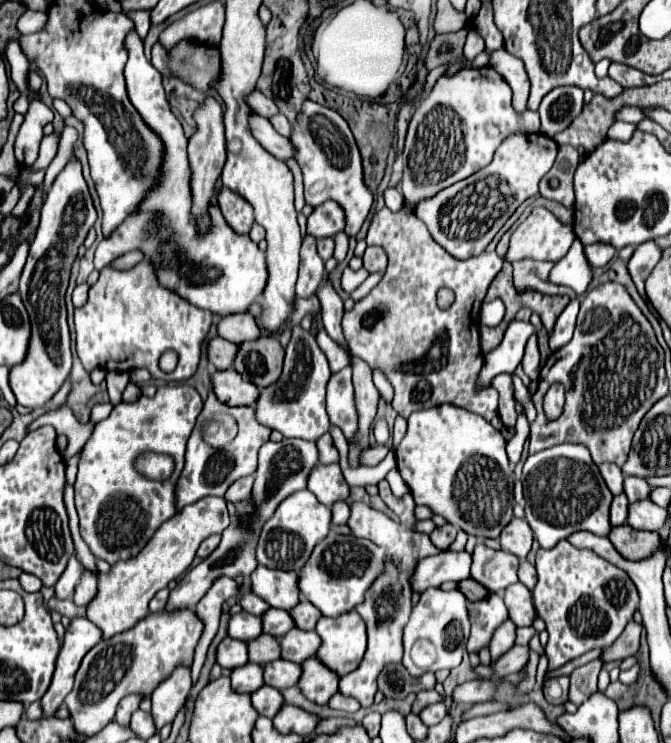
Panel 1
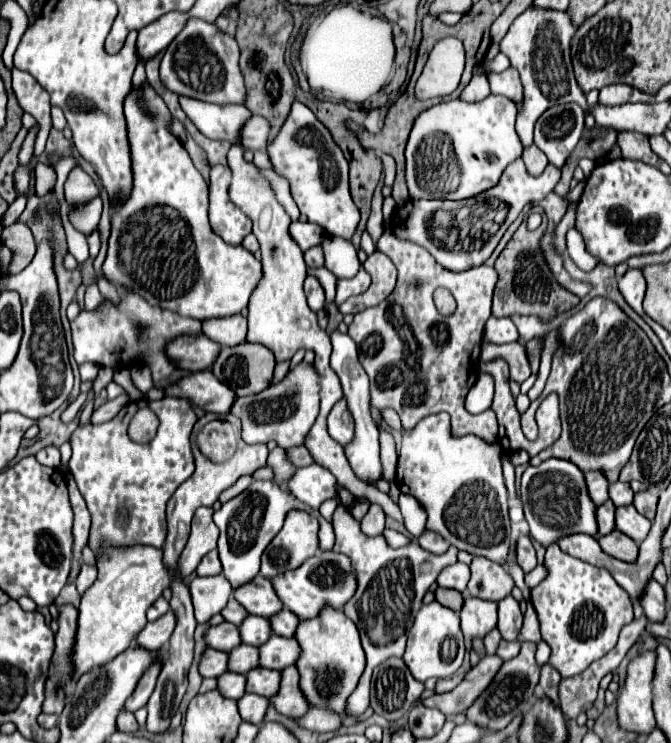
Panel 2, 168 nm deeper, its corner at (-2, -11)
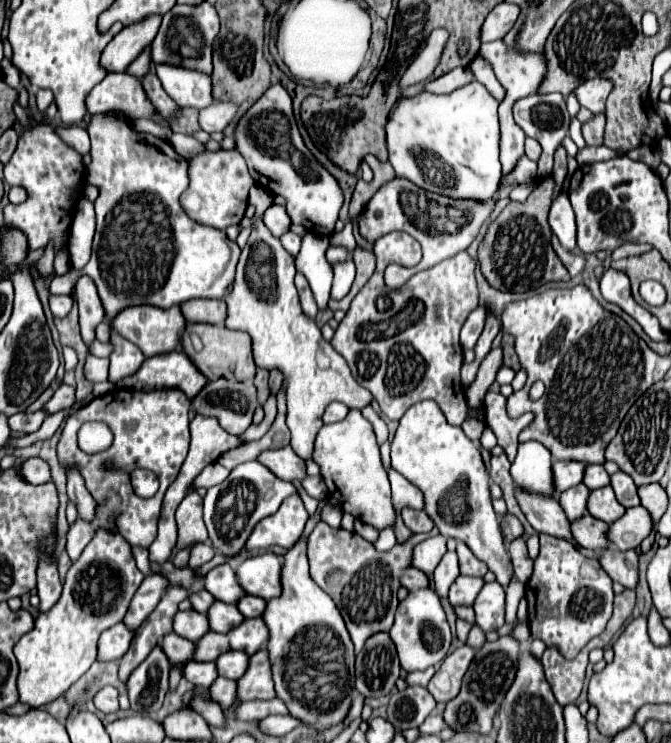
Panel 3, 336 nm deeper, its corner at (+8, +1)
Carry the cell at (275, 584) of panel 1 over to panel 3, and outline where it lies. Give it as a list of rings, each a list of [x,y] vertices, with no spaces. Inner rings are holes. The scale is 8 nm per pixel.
[[[221,564],[221,566],[213,568],[211,572],[207,572],[205,590],[215,600],[221,600],[225,604],[235,604],[241,598],[241,594],[245,594],[245,592],[241,592],[237,578],[233,576],[231,564]]]

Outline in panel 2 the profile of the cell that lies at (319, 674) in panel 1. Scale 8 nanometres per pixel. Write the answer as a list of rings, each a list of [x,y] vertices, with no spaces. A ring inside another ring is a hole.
[[[295,666],[283,670],[283,686],[279,688],[279,696],[271,698],[271,704],[291,718],[301,718],[311,710],[307,696],[299,688],[299,672]]]

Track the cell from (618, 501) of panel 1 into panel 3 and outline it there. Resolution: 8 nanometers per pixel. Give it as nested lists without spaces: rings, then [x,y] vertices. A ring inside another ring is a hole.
[[[577,484],[559,494],[559,504],[569,520],[577,520],[577,516],[585,514],[585,496],[589,496],[589,488],[585,488],[585,484]]]

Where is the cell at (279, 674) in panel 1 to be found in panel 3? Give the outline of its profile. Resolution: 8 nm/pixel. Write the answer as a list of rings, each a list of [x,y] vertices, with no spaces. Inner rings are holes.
[[[227,650],[215,660],[215,664],[217,664],[217,674],[219,676],[231,678],[231,680],[239,680],[241,672],[245,672],[247,654],[245,652],[237,652],[237,650]]]

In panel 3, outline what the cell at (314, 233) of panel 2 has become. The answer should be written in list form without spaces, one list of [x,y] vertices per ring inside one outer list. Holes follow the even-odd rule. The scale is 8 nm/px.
[[[271,204],[271,206],[265,210],[263,222],[265,222],[265,226],[269,228],[269,232],[271,232],[273,236],[277,236],[277,238],[279,238],[281,234],[285,234],[285,232],[289,230],[289,226],[291,226],[289,216],[285,216],[285,208],[283,208],[283,206],[277,206],[277,204]]]

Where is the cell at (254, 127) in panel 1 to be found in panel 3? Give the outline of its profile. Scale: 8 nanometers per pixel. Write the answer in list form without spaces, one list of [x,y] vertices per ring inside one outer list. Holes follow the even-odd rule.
[[[155,64],[157,76],[165,92],[183,108],[205,108],[213,104],[211,80],[207,74],[191,68],[177,68],[173,64]]]

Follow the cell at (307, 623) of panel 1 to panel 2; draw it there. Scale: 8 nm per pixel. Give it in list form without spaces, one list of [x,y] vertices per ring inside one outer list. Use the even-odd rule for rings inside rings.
[[[283,608],[283,612],[279,612],[277,616],[271,616],[271,628],[275,634],[279,636],[285,636],[285,638],[293,638],[295,636],[295,630],[301,622],[299,616],[295,616],[293,612],[289,612],[287,608]]]

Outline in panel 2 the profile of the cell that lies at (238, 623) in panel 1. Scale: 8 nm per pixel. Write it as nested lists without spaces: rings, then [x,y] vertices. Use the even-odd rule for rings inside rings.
[[[223,622],[219,626],[211,626],[207,632],[207,646],[221,650],[221,652],[231,652],[241,644],[239,636],[239,626],[231,622]]]

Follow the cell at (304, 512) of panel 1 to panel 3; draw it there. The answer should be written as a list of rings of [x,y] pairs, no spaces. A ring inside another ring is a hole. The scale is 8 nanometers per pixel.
[[[291,494],[283,500],[281,508],[273,516],[267,516],[253,528],[251,536],[245,542],[245,548],[253,552],[265,552],[273,544],[291,548],[301,536],[307,520],[309,514],[299,494]]]

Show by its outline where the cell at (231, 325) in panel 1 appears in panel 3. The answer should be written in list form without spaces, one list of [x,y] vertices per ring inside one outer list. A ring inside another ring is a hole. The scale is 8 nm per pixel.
[[[195,298],[181,304],[181,314],[187,322],[223,324],[225,322],[225,300],[215,298]]]

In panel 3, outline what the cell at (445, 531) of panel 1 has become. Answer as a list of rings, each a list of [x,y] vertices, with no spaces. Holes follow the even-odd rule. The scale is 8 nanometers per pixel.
[[[403,508],[401,510],[401,518],[405,522],[405,526],[411,532],[431,532],[433,528],[433,520],[423,512],[423,510],[413,510],[413,508]]]

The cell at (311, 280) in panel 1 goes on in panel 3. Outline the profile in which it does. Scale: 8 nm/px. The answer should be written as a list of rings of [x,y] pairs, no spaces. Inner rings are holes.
[[[297,274],[297,276],[295,276],[295,286],[297,286],[297,290],[299,290],[299,300],[301,300],[301,310],[303,310],[303,314],[309,316],[309,318],[315,318],[315,314],[317,314],[319,308],[317,308],[317,304],[315,304],[315,298],[313,298],[311,288],[309,288],[309,284],[307,284],[307,280],[305,280],[303,274]]]

